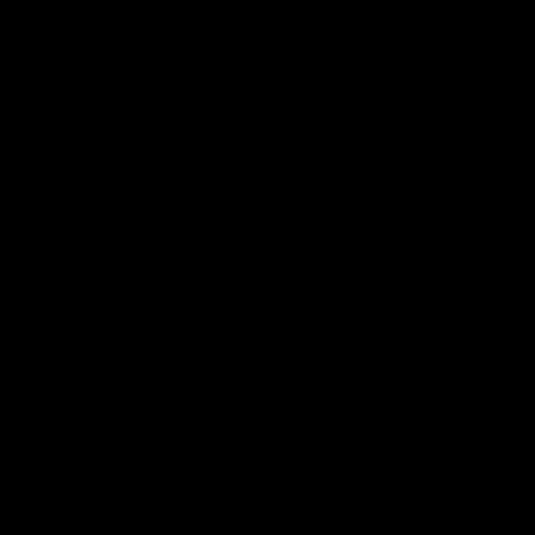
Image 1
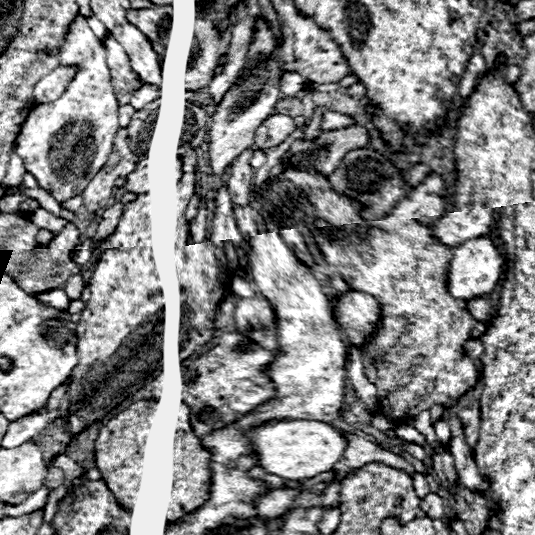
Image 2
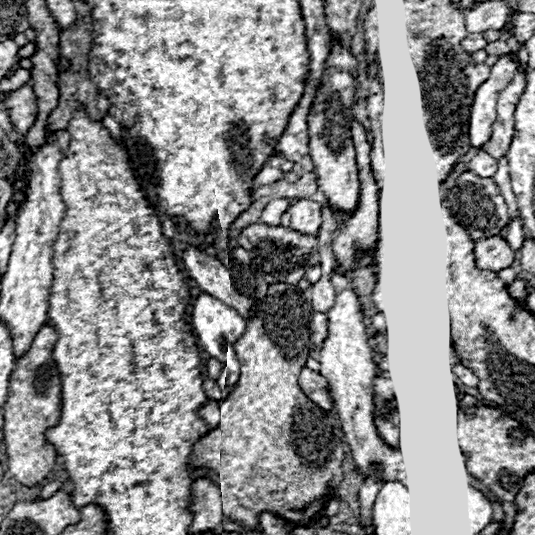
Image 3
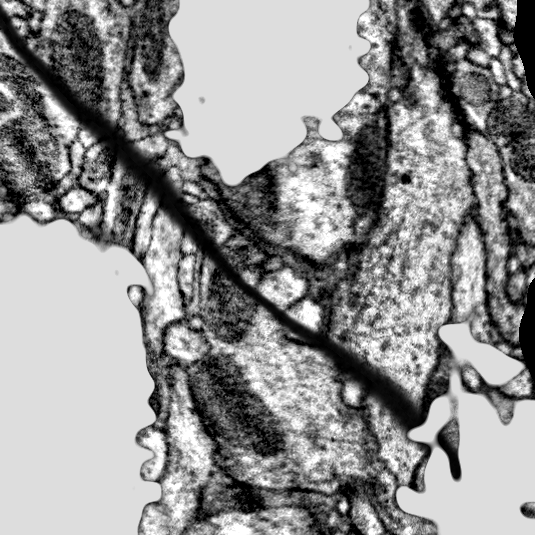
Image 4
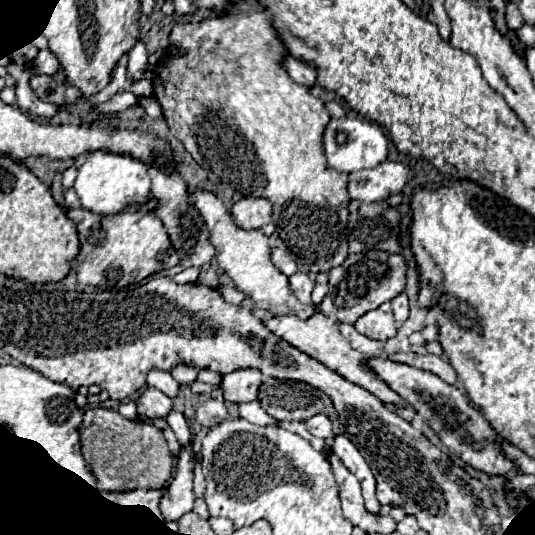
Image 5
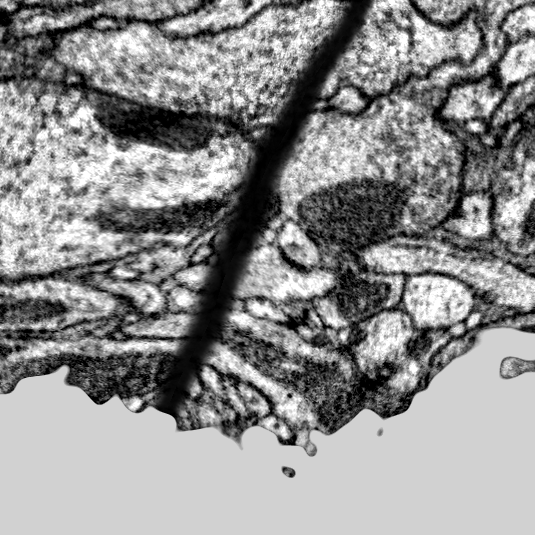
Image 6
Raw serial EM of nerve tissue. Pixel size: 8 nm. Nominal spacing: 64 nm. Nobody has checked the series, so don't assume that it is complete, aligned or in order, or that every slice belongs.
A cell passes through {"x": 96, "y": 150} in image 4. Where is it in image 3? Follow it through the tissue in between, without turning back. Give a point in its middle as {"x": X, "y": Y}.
{"x": 475, "y": 202}

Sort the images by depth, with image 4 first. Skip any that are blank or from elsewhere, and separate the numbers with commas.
4, 6, 5, 3, 2

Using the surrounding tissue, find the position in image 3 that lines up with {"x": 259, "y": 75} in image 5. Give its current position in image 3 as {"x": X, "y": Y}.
{"x": 241, "y": 467}

